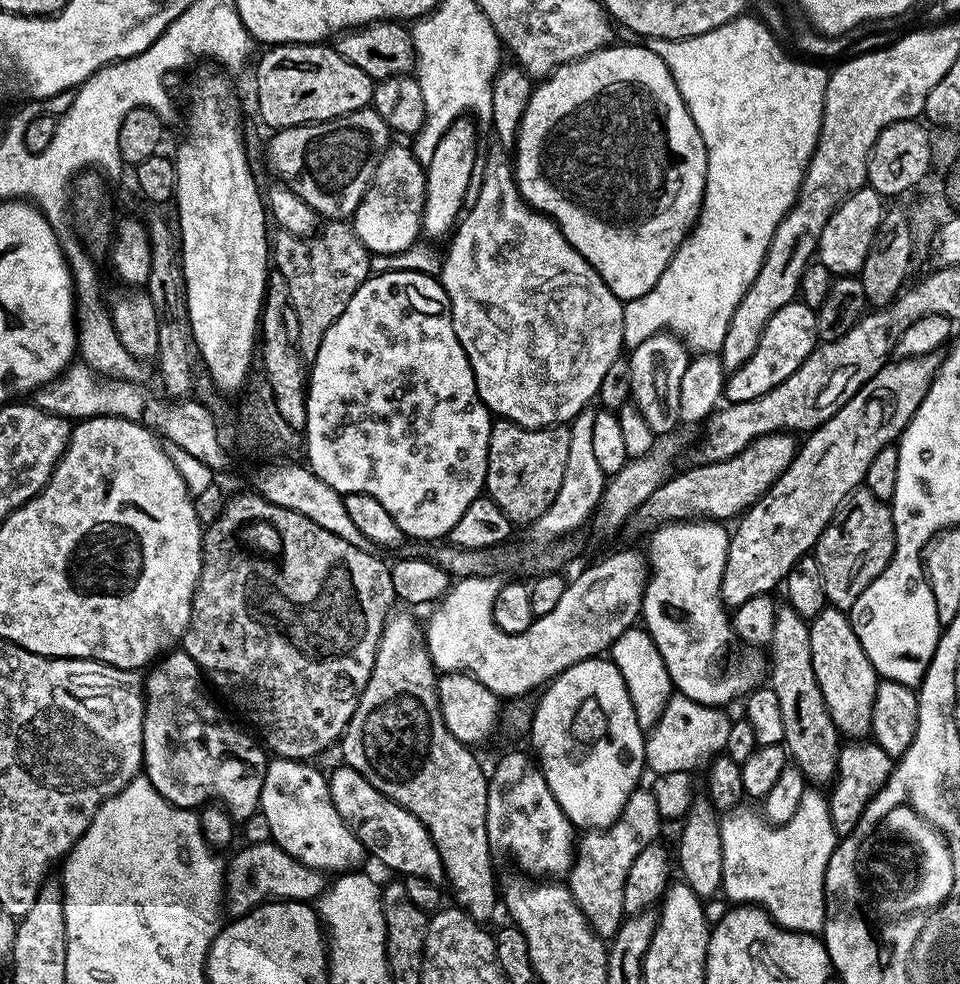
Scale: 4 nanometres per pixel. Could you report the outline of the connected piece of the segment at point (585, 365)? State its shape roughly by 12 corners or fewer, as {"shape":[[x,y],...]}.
{"shape":[[507,145],[442,260],[489,413],[567,425],[624,304],[528,207]]}

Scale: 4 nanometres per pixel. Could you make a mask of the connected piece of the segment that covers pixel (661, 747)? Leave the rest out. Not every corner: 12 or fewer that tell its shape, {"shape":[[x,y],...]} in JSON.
{"shape":[[680,693],[644,742],[653,775],[724,751],[732,720]]}

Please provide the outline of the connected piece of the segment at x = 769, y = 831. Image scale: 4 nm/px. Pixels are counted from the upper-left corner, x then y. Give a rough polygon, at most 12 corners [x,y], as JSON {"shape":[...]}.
{"shape":[[808,786],[772,827],[720,820],[723,895],[823,933],[838,837]]}

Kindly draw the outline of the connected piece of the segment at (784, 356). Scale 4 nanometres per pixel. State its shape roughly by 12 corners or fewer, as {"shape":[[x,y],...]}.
{"shape":[[782,306],[750,360],[724,381],[729,404],[786,382],[818,346],[816,313]]}

